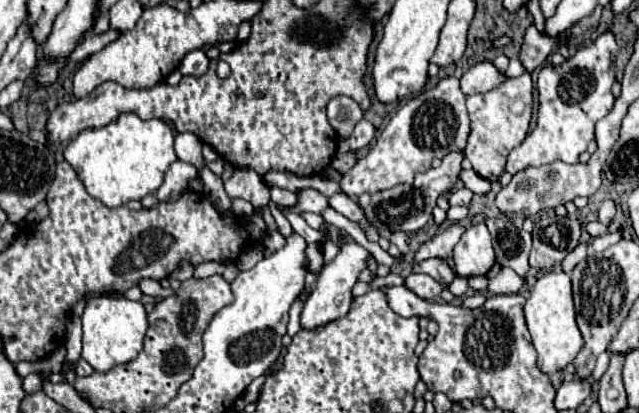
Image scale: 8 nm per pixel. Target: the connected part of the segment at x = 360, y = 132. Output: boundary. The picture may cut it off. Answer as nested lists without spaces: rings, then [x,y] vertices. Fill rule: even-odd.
[[[361,119],[357,125],[355,125],[355,131],[351,133],[349,139],[345,141],[339,141],[339,151],[345,153],[345,151],[359,151],[363,149],[365,145],[371,143],[371,139],[375,137],[375,127],[367,121],[367,119]]]

